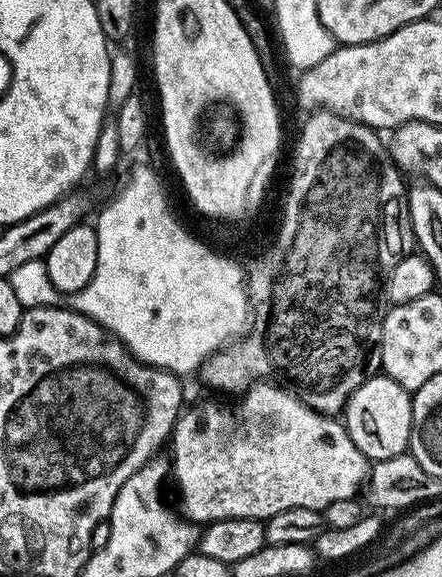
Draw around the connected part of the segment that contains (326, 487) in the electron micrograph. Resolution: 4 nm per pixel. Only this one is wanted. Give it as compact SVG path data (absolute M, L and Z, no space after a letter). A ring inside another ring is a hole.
M274 382L253 384L235 400L238 400L235 404L217 404L216 401L210 400L207 404L200 405L199 408L187 407L179 415L178 423L174 425L169 455L172 457L172 480L178 483L178 500L182 503L180 512L185 519L198 526L205 526L224 518L252 518L265 522L276 514L284 514L284 510L289 508L324 510L332 502L352 500L359 495L360 489L368 480L368 461L366 455L354 445L352 438L346 433L346 425L341 419L324 416L322 413L312 410L293 392Z

